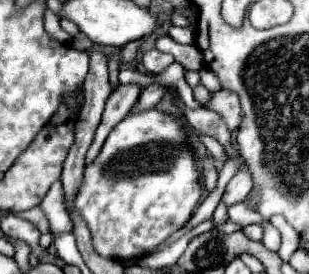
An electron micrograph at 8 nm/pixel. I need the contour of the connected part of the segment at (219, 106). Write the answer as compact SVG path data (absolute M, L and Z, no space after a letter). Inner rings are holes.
M218 90L210 94L210 100L206 104L208 110L220 114L220 118L226 122L228 130L236 130L242 118L240 112L240 102L238 102L238 94L230 92L230 90Z

